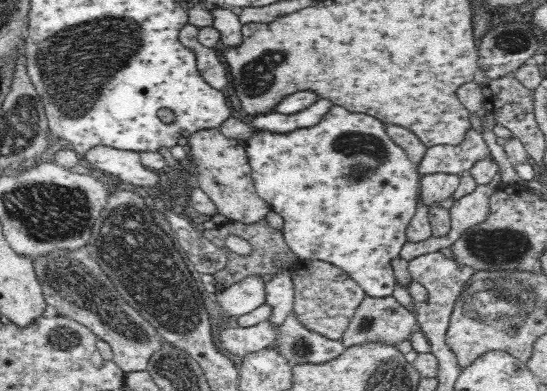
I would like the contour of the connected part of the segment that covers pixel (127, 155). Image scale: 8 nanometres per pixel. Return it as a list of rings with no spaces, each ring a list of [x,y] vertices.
[[[93,147],[87,151],[83,158],[89,162],[89,167],[96,172],[107,172],[107,177],[113,174],[114,177],[123,180],[123,182],[135,186],[147,187],[160,184],[161,176],[157,172],[143,166],[140,161],[140,154],[133,151],[119,150],[111,147]]]

